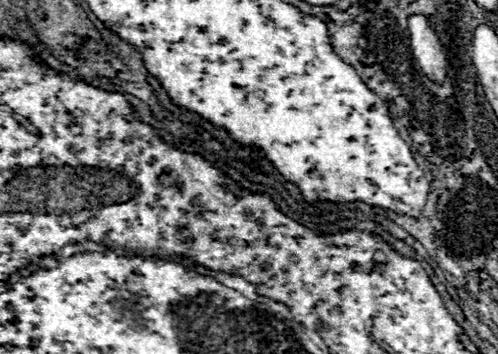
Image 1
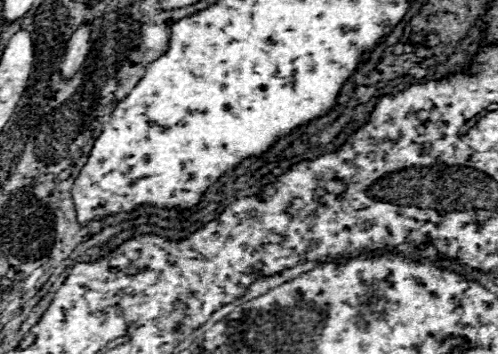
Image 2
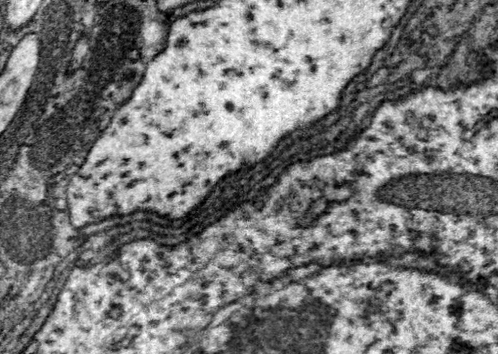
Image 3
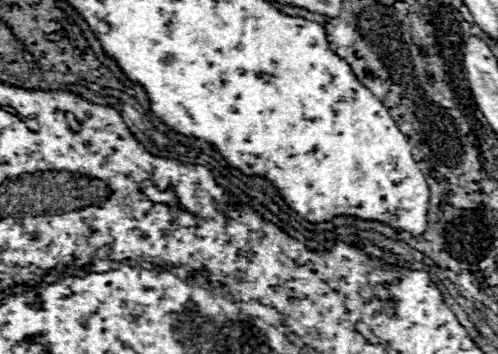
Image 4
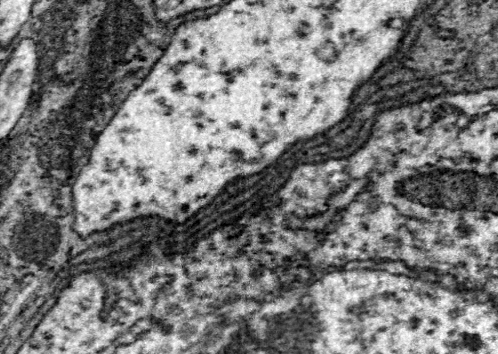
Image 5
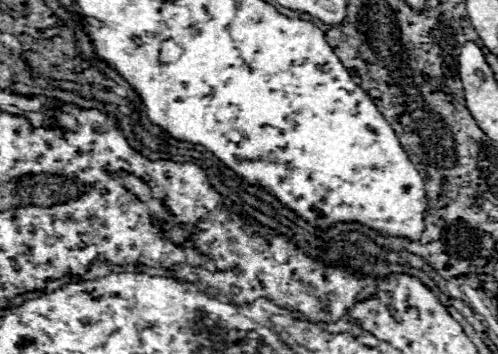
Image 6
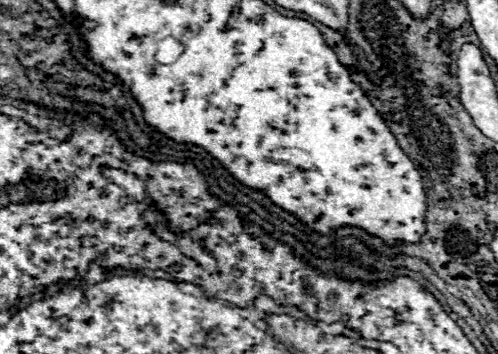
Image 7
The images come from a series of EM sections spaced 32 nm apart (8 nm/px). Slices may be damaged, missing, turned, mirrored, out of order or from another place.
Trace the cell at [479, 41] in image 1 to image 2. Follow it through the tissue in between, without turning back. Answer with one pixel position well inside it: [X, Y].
[0, 97]

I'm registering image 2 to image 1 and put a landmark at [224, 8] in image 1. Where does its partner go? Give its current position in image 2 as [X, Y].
[270, 8]

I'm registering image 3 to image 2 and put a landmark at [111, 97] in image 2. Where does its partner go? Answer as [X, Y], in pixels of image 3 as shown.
[111, 100]

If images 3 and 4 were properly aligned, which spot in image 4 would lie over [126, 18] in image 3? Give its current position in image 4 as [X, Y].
[372, 20]

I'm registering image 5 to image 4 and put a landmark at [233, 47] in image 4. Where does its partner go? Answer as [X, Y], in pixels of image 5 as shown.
[263, 42]

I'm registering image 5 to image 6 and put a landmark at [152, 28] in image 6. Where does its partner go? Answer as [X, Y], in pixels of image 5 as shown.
[345, 28]

